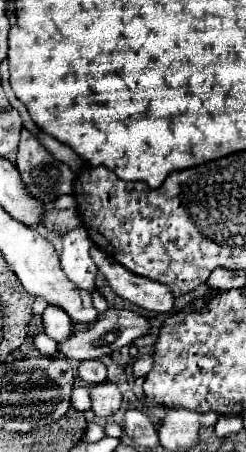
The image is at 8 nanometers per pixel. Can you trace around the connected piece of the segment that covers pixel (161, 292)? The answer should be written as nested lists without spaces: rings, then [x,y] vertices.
[[[97,245],[91,247],[91,259],[103,271],[105,279],[111,283],[113,291],[119,293],[123,299],[135,303],[137,307],[143,307],[147,311],[155,313],[173,313],[175,309],[175,297],[163,283],[133,275],[125,267],[117,265],[105,251]]]

